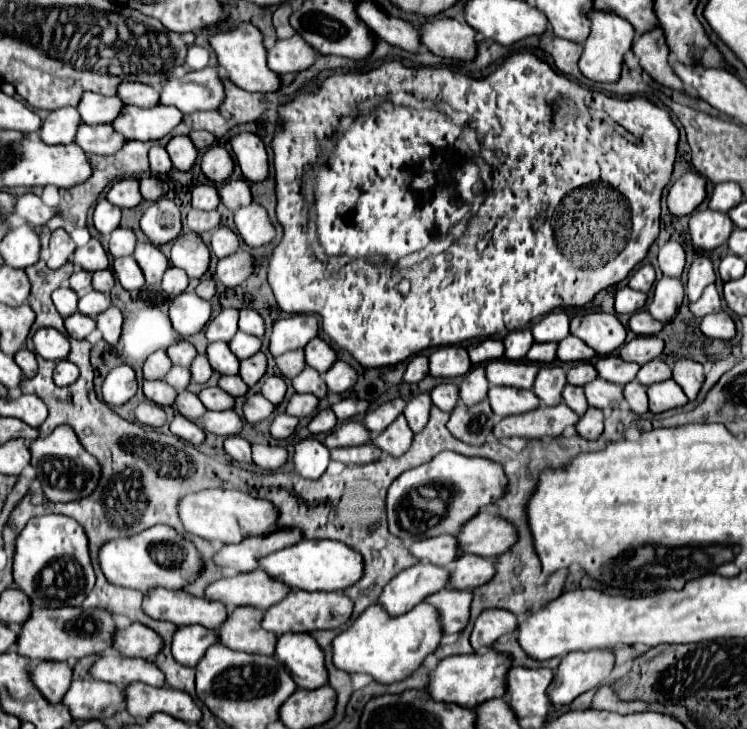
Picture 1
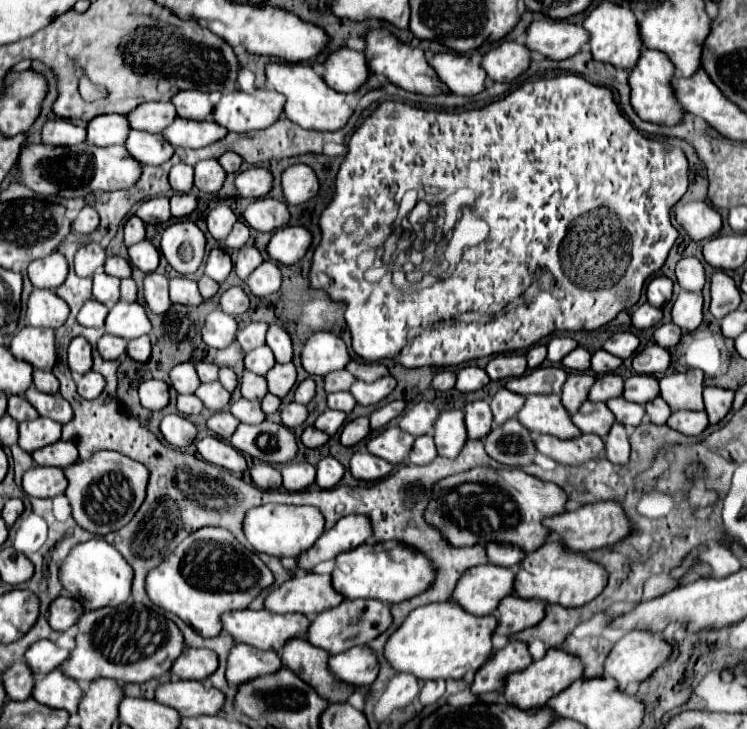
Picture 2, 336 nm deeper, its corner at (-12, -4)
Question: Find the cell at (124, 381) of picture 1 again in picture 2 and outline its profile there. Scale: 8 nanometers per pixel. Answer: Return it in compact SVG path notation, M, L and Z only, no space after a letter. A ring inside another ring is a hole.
M146 380L140 384L138 388L140 394L140 402L144 408L148 410L162 410L168 406L170 402L170 388L166 382L162 380Z

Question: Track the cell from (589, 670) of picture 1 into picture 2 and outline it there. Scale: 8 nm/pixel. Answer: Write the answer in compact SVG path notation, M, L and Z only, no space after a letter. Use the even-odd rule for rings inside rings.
M632 630L614 644L614 648L604 664L604 674L614 678L620 684L620 690L624 690L628 684L642 682L648 676L652 676L670 658L670 654L672 654L672 644L668 644L660 632Z

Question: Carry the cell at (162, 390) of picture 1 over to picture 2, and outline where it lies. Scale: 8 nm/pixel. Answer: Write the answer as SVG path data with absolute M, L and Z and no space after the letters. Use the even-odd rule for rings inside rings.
M178 396L178 402L176 402L180 414L184 416L190 416L190 414L200 414L202 412L202 402L198 396Z

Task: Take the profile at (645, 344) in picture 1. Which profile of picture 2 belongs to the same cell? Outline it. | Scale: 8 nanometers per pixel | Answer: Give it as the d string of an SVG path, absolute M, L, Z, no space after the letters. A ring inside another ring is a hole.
M652 344L634 356L634 370L638 374L660 374L670 366L670 352Z

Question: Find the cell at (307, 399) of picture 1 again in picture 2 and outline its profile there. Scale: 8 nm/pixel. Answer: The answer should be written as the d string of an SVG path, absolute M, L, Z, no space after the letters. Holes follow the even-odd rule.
M326 410L326 412L322 412L320 416L318 416L318 420L316 420L316 428L318 430L322 430L322 432L326 432L328 436L334 436L342 426L344 426L344 422L346 422L346 414L344 412L340 412L340 410Z

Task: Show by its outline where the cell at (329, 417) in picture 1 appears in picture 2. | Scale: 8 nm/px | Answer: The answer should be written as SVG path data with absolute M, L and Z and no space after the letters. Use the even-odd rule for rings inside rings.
M364 416L364 418L356 418L352 422L348 422L344 428L342 428L342 434L340 434L340 442L344 446L354 446L358 444L360 440L364 440L366 436L370 434L370 420Z

